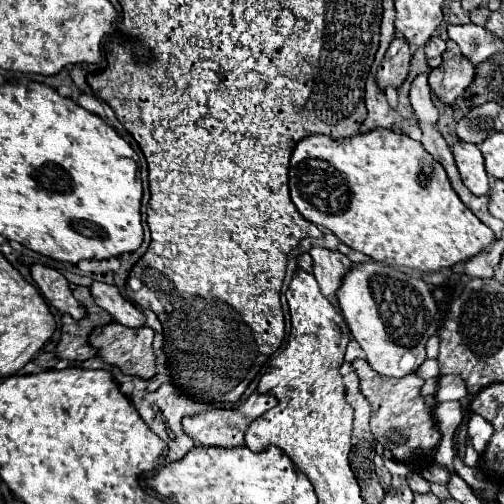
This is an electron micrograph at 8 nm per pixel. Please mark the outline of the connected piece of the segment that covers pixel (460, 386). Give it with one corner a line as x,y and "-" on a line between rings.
441,375
437,383
437,393
435,399
441,401
459,401
467,395
465,381
459,375

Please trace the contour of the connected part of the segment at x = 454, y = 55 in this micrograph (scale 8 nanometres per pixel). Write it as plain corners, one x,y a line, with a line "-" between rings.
447,39
447,51
443,53
443,63
429,73
429,87
441,99
441,103
453,105
453,101
463,95
467,85
475,77
475,67
461,55
459,47

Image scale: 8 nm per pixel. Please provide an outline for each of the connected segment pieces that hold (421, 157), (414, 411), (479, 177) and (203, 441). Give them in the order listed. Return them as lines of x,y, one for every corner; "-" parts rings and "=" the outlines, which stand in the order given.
373,129
343,139
331,139
319,133
307,135
291,153
289,191
297,211
307,221
331,229
351,249
387,265
409,267
423,273
439,271
477,255
495,239
493,231
459,201
445,169
423,149
421,141
391,129
=
355,359
355,373
361,381
361,393
371,403
371,433
373,437
393,453
397,461
411,463
415,467
425,467
429,463
431,453
437,449
441,435
435,427
431,409
425,405
419,389
423,379
417,375
405,375
401,379
389,379
371,369
365,359
=
455,143
451,145
451,151
455,155
455,163
459,167
461,179
467,185
467,189
475,195
487,195
489,193
489,175
485,171
483,155
477,145
471,143
=
253,393
243,405
237,405
233,409
213,409
209,413
199,413
183,419
183,431
197,443
197,445
217,445
217,447
239,447
245,445
245,431
247,425
251,425
257,417
261,417
265,411
277,405
277,399
273,395
259,395

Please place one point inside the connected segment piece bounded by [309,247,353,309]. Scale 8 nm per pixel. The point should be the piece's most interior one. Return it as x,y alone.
329,267

